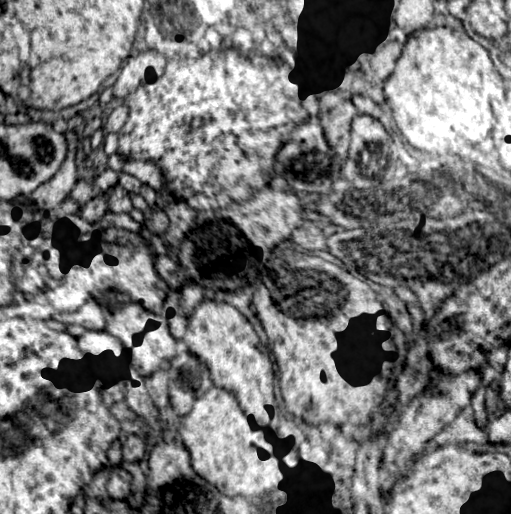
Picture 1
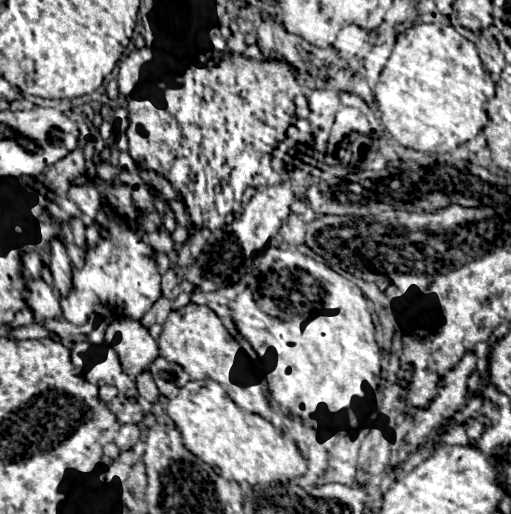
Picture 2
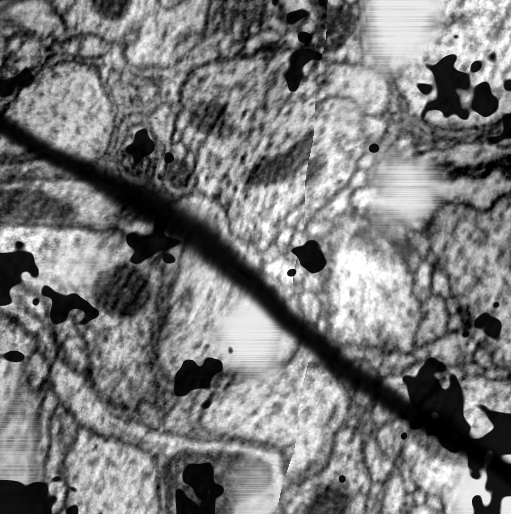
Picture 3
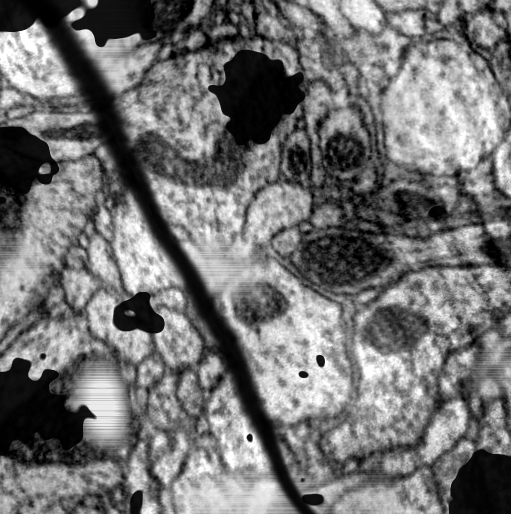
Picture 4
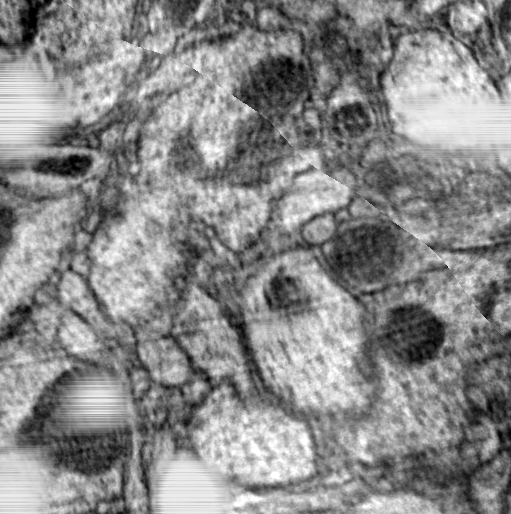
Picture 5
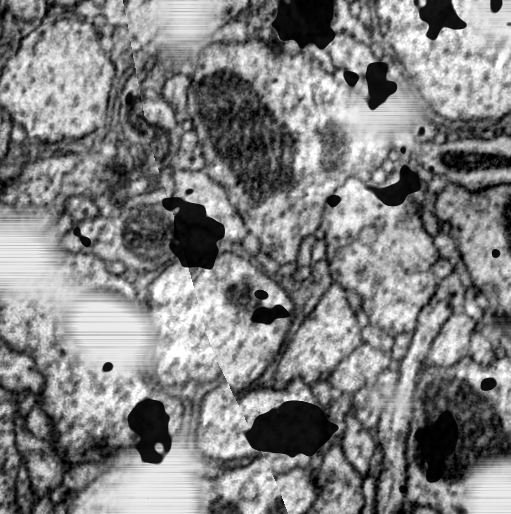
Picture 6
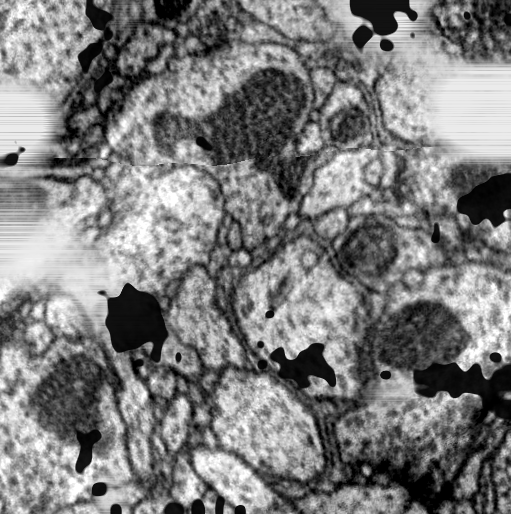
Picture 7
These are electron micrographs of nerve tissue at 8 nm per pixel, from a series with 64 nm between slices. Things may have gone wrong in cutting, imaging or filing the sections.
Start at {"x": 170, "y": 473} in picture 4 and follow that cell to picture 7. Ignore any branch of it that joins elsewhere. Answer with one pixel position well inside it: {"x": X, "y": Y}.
{"x": 174, "y": 432}

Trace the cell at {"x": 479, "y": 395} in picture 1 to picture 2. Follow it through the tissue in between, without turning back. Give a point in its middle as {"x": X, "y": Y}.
{"x": 474, "y": 429}

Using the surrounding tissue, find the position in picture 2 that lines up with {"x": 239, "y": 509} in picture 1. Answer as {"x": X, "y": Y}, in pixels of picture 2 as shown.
{"x": 236, "y": 495}

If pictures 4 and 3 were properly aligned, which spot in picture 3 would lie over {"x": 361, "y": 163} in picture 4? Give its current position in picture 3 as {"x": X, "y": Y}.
{"x": 123, "y": 164}

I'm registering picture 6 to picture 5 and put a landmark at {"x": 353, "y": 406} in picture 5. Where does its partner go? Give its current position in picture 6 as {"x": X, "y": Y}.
{"x": 160, "y": 382}

